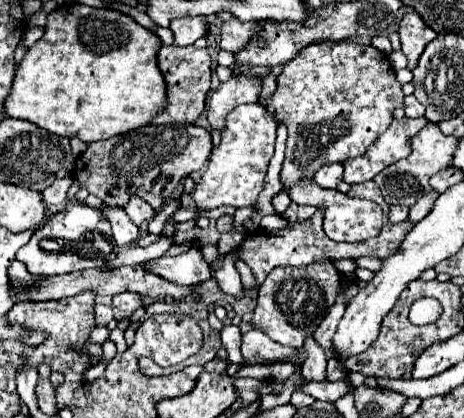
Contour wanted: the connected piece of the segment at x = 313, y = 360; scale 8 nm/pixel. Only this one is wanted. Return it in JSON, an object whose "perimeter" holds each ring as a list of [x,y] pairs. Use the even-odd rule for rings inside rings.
{"perimeter":[[[313,337],[305,341],[305,347],[309,351],[309,357],[301,365],[301,377],[307,381],[327,381],[327,359],[323,349],[313,341]]]}

